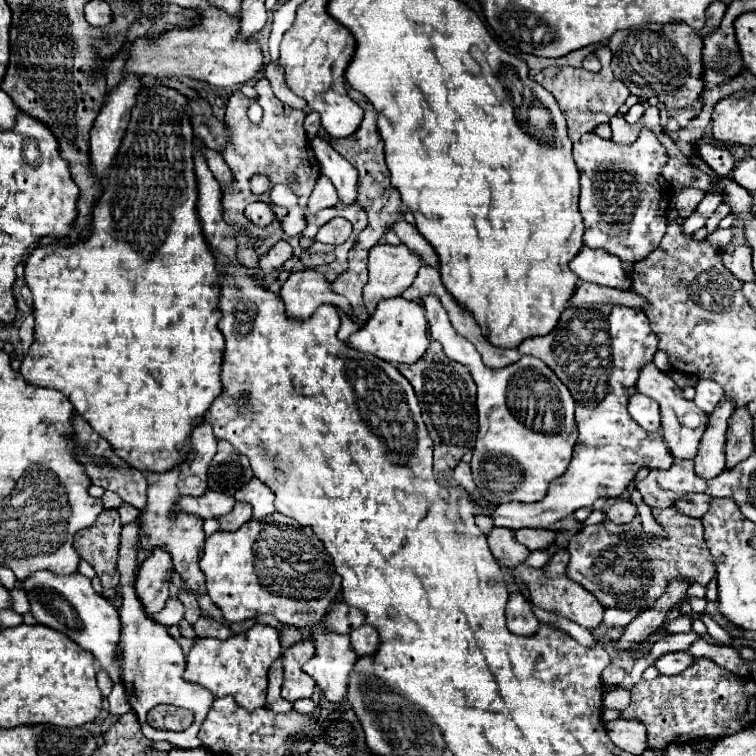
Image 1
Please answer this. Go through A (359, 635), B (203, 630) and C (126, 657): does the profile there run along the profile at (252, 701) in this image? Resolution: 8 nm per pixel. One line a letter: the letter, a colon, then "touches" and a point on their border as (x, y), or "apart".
A: apart
B: touches (214, 637)
C: touches (195, 682)

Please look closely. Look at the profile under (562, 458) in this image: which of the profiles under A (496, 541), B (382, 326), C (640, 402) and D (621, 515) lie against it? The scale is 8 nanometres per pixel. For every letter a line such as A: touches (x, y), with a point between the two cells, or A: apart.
A: apart
B: touches (425, 318)
C: apart
D: apart

